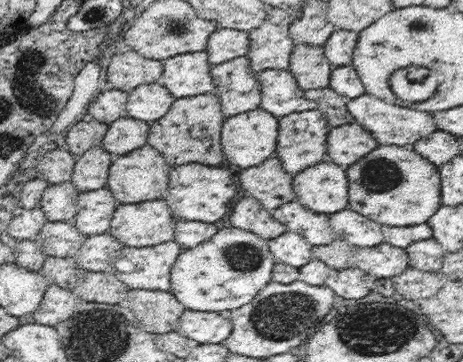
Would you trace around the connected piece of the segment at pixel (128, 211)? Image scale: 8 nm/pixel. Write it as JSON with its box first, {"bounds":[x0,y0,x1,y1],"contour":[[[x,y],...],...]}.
{"bounds":[110,199,173,247],"contour":[[[161,199],[119,204],[110,233],[128,247],[151,247],[173,239],[172,209]]]}

